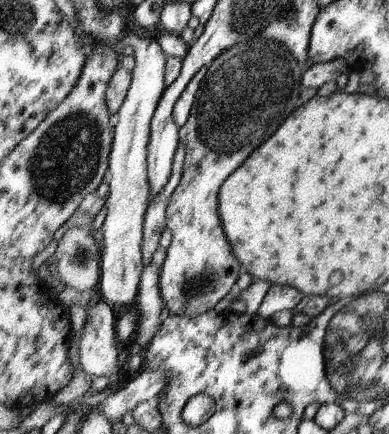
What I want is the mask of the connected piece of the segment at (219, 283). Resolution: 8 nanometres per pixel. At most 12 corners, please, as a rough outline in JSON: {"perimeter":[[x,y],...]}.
{"perimeter":[[257,37],[208,66],[164,212],[165,314],[236,284],[219,190],[298,106],[297,58]]}

